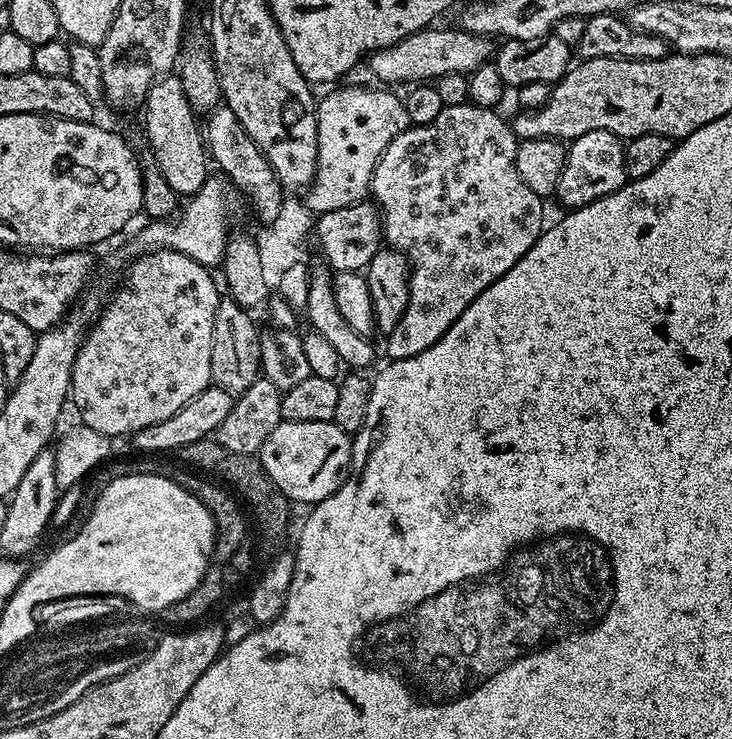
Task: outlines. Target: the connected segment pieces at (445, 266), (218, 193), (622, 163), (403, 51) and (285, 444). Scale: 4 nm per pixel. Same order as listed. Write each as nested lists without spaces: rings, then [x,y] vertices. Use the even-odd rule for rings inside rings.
[[[471,102],[462,106],[445,107],[438,114],[438,118],[434,118],[432,124],[409,126],[404,132],[400,132],[398,138],[394,138],[394,142],[390,142],[390,146],[386,146],[386,150],[382,150],[382,158],[378,158],[378,166],[374,166],[370,196],[382,213],[383,239],[396,251],[403,254],[408,259],[408,263],[412,265],[412,277],[408,283],[406,314],[402,314],[402,322],[398,322],[396,329],[387,333],[386,336],[388,360],[414,358],[414,354],[422,354],[422,350],[434,346],[434,342],[438,342],[444,337],[446,330],[450,330],[450,326],[454,326],[454,322],[466,310],[466,306],[470,306],[474,302],[474,298],[478,298],[478,294],[482,294],[482,290],[486,290],[494,281],[502,278],[502,274],[509,272],[523,258],[526,250],[530,250],[530,246],[534,246],[534,242],[546,227],[546,221],[544,221],[545,201],[538,194],[534,194],[534,190],[530,190],[530,186],[526,186],[526,182],[522,182],[522,174],[518,174],[516,165],[518,137],[513,132],[511,123],[507,119],[503,120],[498,113],[499,111],[490,108],[477,108]]]
[[[208,179],[202,186],[202,190],[198,190],[183,201],[182,207],[175,216],[166,220],[148,220],[145,228],[138,229],[117,250],[116,257],[112,260],[113,266],[123,269],[125,265],[138,259],[139,256],[144,256],[148,252],[157,252],[163,248],[178,254],[186,254],[190,258],[194,258],[194,262],[205,266],[219,265],[223,261],[230,235],[230,229],[228,229],[229,189],[226,187],[225,181],[220,180]]]
[[[590,130],[567,145],[562,168],[562,178],[558,178],[555,199],[561,200],[565,209],[581,208],[603,196],[614,194],[629,179],[626,174],[625,141],[610,134],[610,130]]]
[[[429,26],[420,32],[402,38],[389,48],[379,48],[377,52],[367,57],[366,65],[377,76],[379,83],[384,86],[404,84],[415,86],[421,82],[434,82],[442,74],[462,72],[470,74],[478,70],[478,66],[489,63],[494,56],[494,44],[487,36],[468,33],[459,27],[440,28]]]
[[[281,420],[260,447],[260,465],[270,474],[274,486],[289,502],[315,506],[330,498],[344,485],[352,466],[353,437],[331,420],[326,422],[290,422]]]

